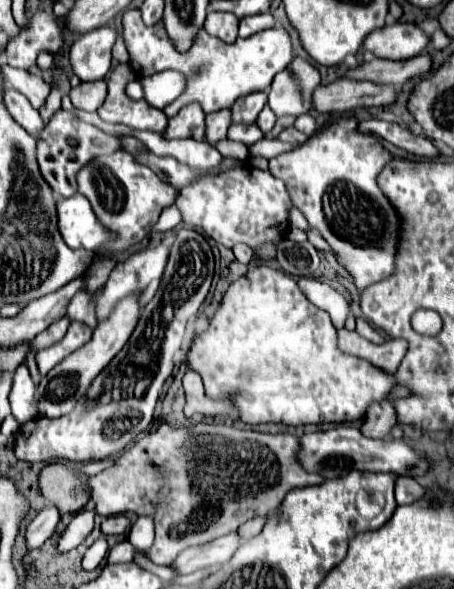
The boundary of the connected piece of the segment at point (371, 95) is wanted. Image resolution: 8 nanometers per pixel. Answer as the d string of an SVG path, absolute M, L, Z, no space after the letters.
M337 79L313 91L313 109L319 113L347 113L359 107L391 105L397 93L391 85Z

